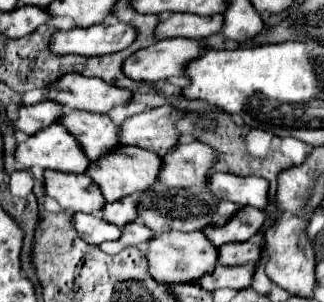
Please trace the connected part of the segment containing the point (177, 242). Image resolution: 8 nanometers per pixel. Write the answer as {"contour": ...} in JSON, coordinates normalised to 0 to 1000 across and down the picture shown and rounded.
{"contour":[[[522,765],[503,778],[478,778],[454,798],[448,858],[460,911],[491,937],[583,937],[633,904],[651,904],[670,877],[670,818],[639,798],[620,765],[565,772],[565,765]]]}

